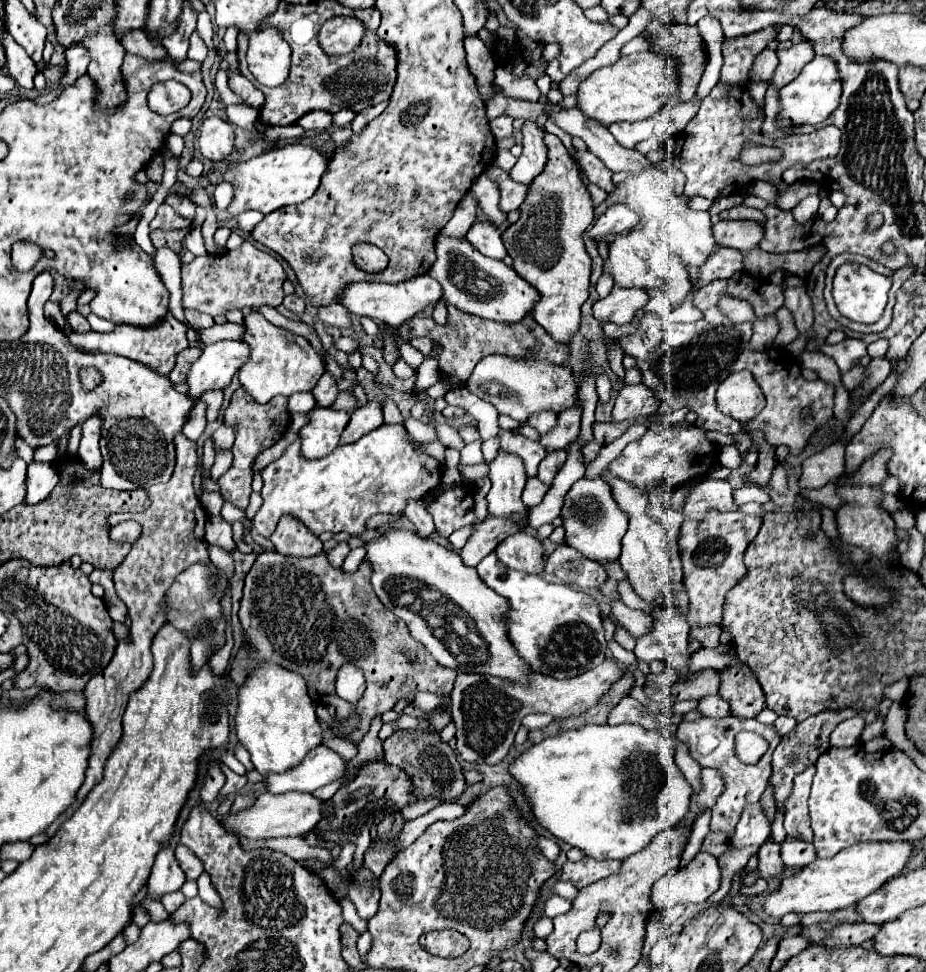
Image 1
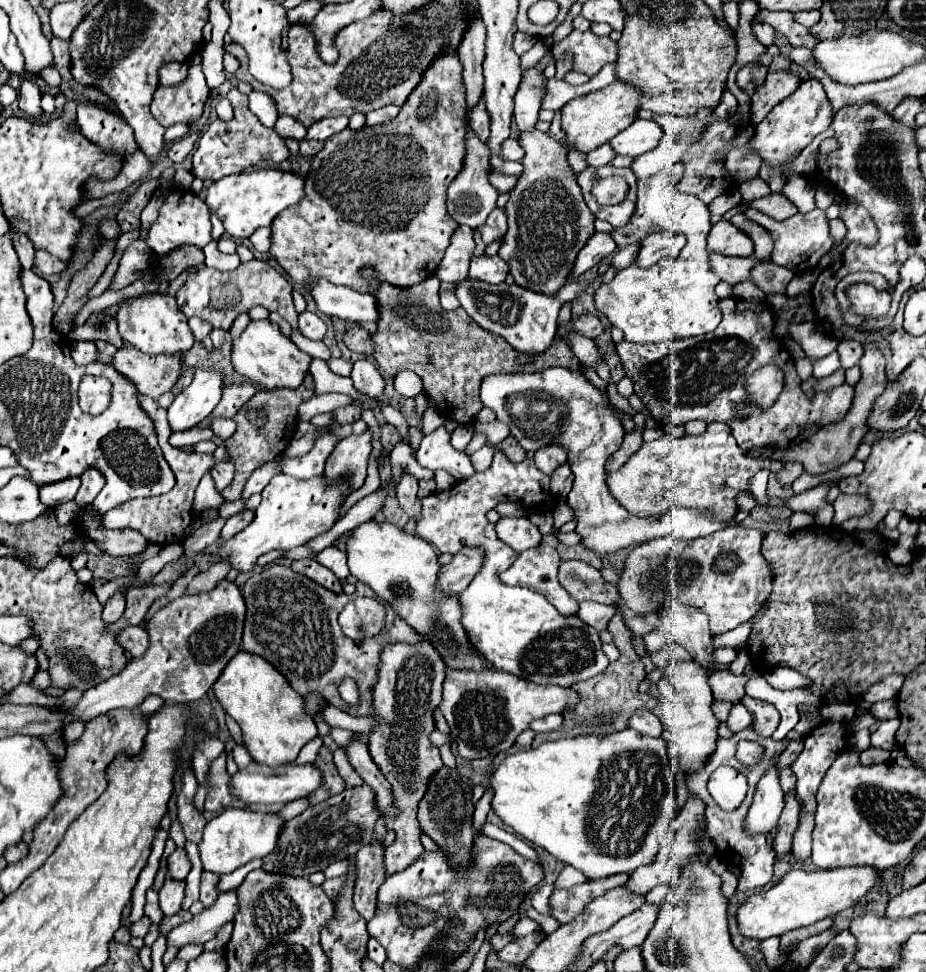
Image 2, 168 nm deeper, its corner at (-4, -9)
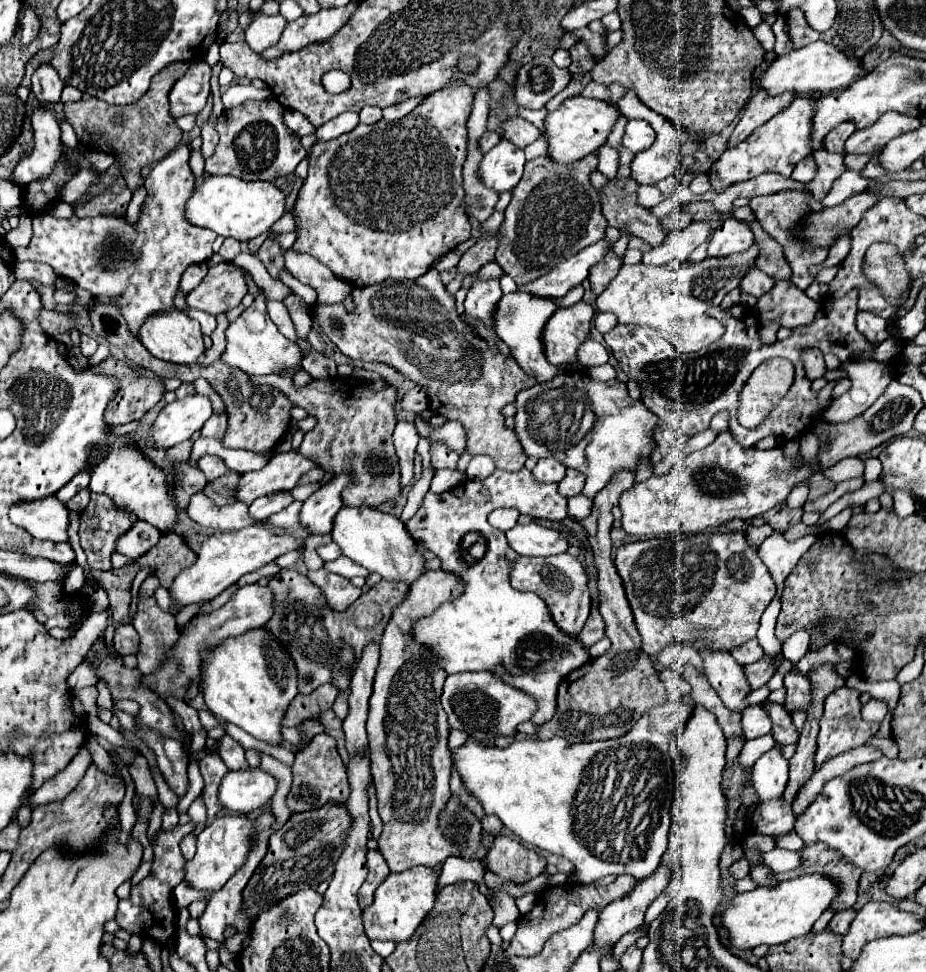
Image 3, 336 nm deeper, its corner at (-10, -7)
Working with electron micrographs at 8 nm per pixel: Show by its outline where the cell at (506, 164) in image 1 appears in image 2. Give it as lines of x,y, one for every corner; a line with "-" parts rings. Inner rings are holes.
492,173
490,175
490,183
498,189
498,193
508,193
514,185
516,185
516,175
512,177
506,177
506,175
500,175
500,173

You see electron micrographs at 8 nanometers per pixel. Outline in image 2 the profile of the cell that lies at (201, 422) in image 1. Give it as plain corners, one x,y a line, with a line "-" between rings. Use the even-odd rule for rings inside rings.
234,383
226,385
222,391
222,401
216,405
212,415
200,423
200,427
210,427
212,417
234,417
236,411
256,393
256,387
252,383

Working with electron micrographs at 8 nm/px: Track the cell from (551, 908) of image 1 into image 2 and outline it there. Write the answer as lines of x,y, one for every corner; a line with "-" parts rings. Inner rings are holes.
522,917
514,927
512,927
512,935
514,937
522,937
522,935
528,935
528,933
534,933
536,929
540,929
540,925
536,923
536,921
532,921
532,919
528,919
528,917

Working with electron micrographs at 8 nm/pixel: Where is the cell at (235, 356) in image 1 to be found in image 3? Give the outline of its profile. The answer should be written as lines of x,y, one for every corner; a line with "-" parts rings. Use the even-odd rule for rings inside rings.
194,393
186,395
184,399
176,399
168,403
158,419
152,425
152,435
148,437
148,445
156,447
174,447
186,439
190,439
196,431
212,415
212,403
206,395

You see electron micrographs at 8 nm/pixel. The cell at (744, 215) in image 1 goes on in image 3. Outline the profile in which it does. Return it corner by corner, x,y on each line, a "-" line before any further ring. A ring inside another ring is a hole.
756,219
750,223
750,229
760,247
756,267
760,267
764,273
772,275
774,279
790,279
790,267
784,259
780,243
776,243
772,237
768,237
768,233
760,227
760,223

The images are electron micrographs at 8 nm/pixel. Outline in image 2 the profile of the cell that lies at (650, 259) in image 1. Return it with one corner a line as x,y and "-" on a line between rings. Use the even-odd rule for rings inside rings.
678,231
652,233
642,241
642,247
636,257
636,265
650,267
664,257
678,257
684,245
686,245
686,237

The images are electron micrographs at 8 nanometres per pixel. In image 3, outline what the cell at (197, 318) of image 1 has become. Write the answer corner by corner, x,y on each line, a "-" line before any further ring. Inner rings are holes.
188,311
188,315
196,317
200,321
204,335
210,335
216,329
216,317
214,315
208,315
208,313
202,313
202,311

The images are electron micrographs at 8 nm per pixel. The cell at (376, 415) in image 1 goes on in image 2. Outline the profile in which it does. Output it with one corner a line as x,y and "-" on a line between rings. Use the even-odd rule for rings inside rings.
366,431
362,435
350,435
342,439
334,453
326,459
326,477
346,477
350,471
350,477
354,477
356,489
364,485
366,479
366,461
372,451
372,433

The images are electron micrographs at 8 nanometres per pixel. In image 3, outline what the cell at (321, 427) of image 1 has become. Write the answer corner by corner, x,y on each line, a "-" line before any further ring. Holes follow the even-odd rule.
298,451
274,453
268,465
260,471
244,473
238,483
238,501
252,503
262,495
276,491
290,491
298,485
300,477
316,467
316,461

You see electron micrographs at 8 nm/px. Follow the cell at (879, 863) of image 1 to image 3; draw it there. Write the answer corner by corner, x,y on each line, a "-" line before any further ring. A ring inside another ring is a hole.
804,875
778,883
776,887
756,887
754,891
738,893
730,907
722,913
722,923
730,931
732,945
754,949
756,945
786,943
806,935
818,917
838,897
838,883
828,875

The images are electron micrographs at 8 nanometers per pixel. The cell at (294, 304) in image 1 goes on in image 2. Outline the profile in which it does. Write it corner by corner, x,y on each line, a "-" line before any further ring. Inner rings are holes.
304,311
298,319
298,329
302,331
304,337
312,339
312,341
322,341
324,333
326,333
326,325
324,321
316,315
316,313
310,313
310,311

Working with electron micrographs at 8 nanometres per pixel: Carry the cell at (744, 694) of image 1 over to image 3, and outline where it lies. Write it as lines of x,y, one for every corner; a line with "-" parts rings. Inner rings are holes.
764,703
764,711
768,713
768,717
772,719
772,737
776,743
796,743
798,733
792,725
792,717
784,711
782,705
778,703

